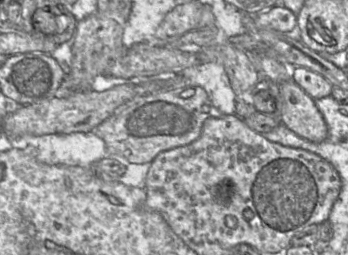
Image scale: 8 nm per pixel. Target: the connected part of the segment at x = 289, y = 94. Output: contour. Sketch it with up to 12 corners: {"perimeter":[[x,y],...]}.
{"perimeter":[[292,78],[279,83],[280,122],[323,142],[328,127],[315,100]]}

